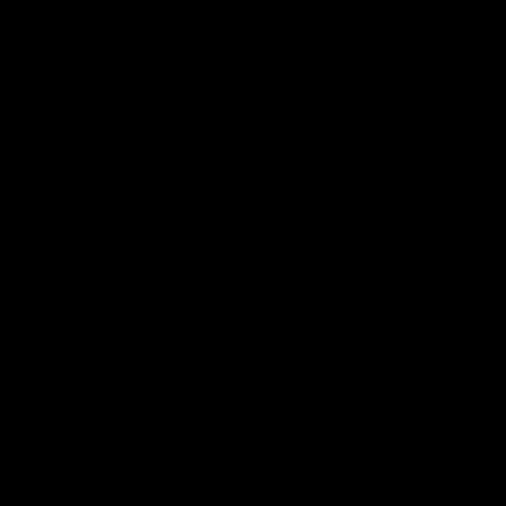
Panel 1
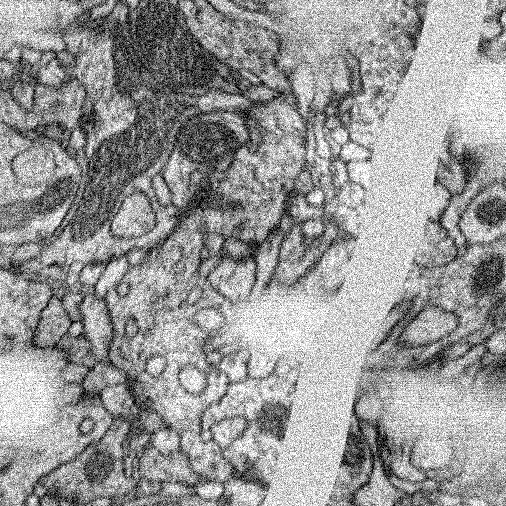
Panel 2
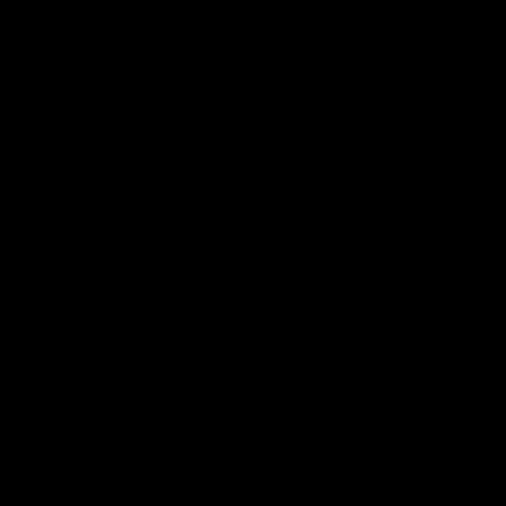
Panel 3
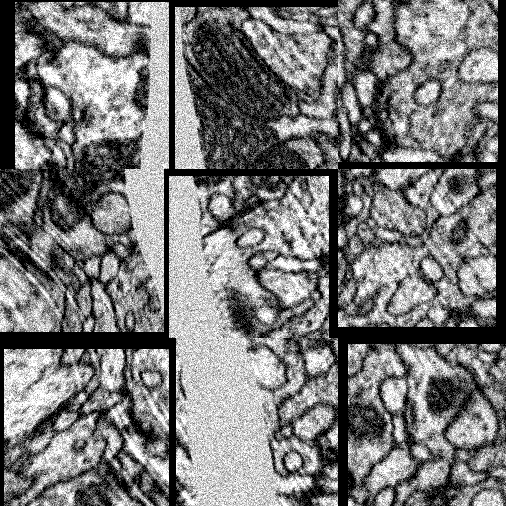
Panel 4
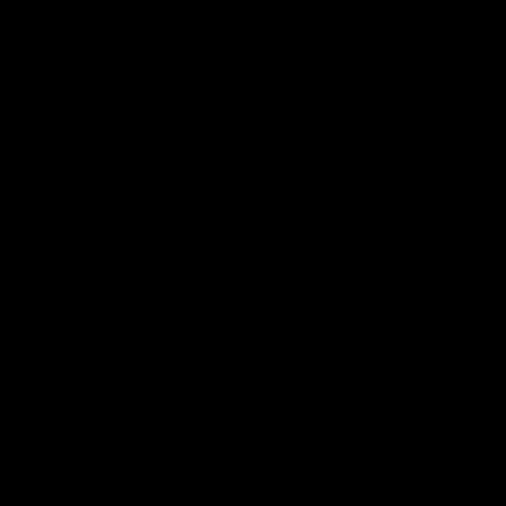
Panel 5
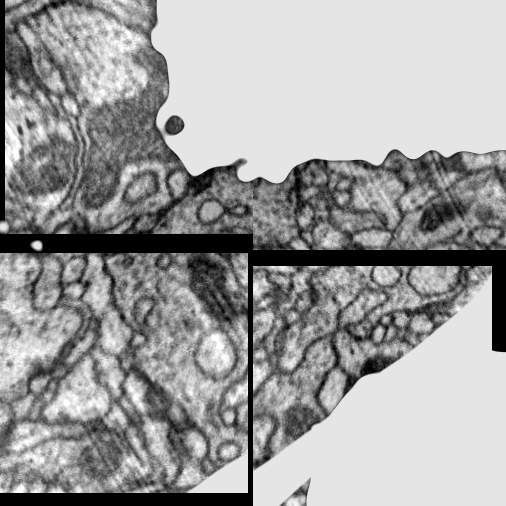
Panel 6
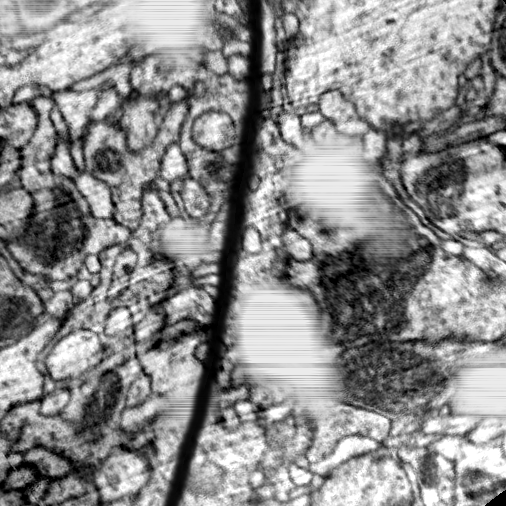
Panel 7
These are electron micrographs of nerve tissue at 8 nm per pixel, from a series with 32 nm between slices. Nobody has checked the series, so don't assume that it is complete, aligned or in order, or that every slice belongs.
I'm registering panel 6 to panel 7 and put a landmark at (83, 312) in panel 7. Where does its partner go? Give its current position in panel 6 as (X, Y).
(408, 302)

